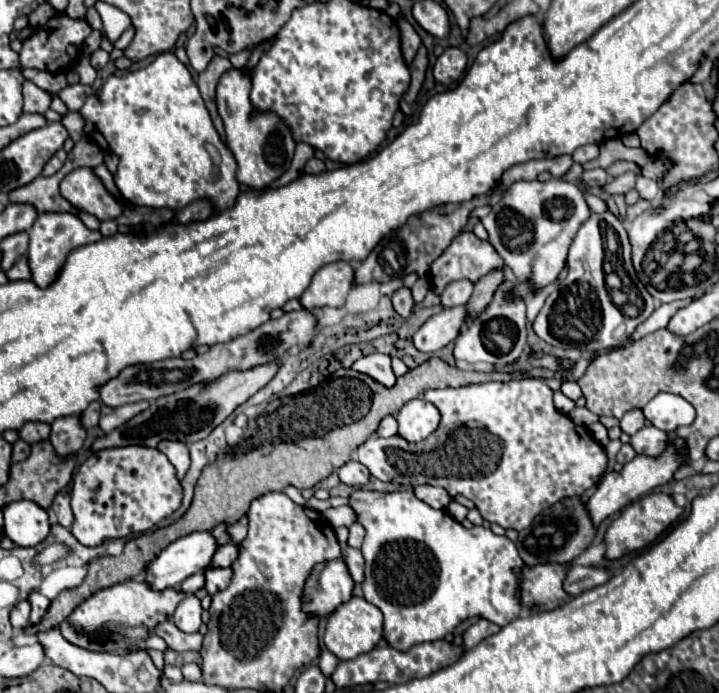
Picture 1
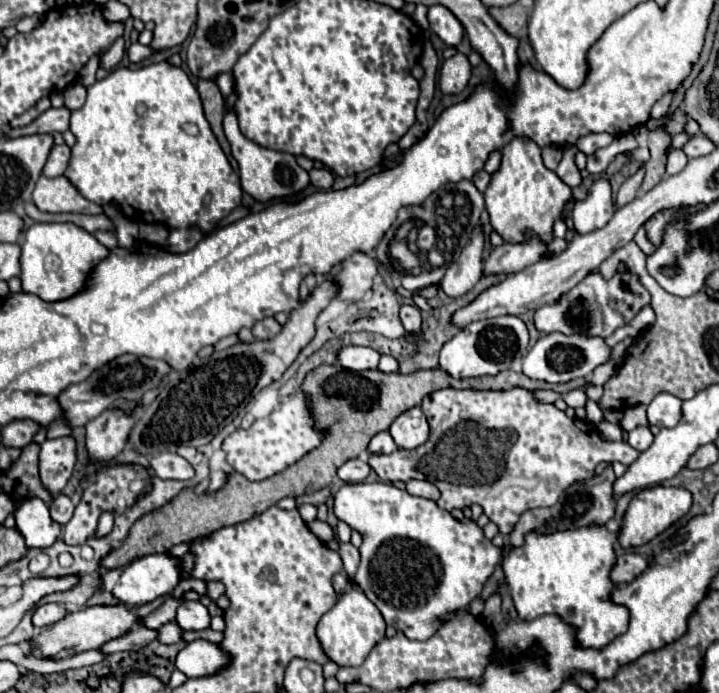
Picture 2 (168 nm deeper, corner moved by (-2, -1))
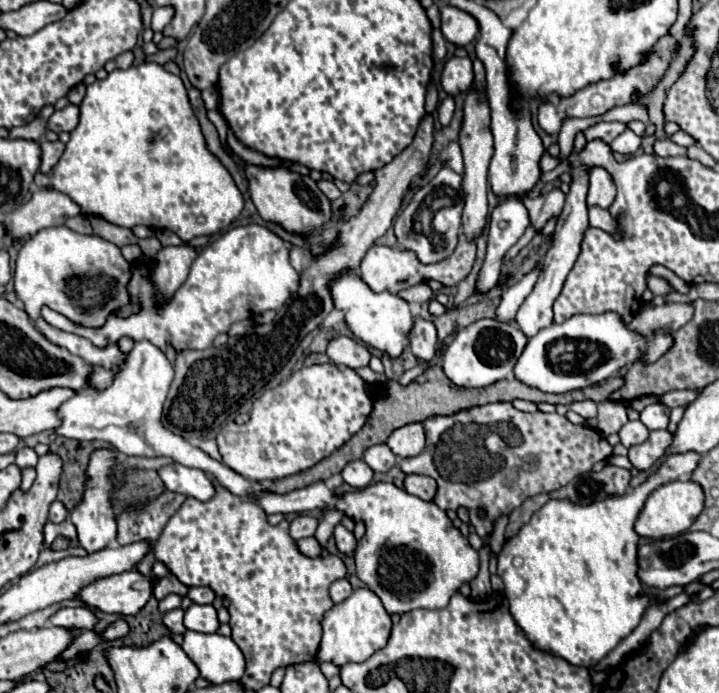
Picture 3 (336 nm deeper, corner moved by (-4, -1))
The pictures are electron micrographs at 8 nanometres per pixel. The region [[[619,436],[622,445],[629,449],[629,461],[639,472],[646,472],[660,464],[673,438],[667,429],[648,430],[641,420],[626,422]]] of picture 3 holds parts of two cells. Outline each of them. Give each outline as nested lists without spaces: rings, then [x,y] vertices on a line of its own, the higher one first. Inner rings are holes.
[[[641,420],[629,421],[619,431],[620,441],[623,446],[630,449],[632,446],[643,444],[650,437],[650,430],[644,426]]]
[[[667,429],[650,431],[650,437],[646,442],[629,449],[629,461],[632,462],[633,468],[639,472],[646,472],[660,464],[672,438],[673,434]]]

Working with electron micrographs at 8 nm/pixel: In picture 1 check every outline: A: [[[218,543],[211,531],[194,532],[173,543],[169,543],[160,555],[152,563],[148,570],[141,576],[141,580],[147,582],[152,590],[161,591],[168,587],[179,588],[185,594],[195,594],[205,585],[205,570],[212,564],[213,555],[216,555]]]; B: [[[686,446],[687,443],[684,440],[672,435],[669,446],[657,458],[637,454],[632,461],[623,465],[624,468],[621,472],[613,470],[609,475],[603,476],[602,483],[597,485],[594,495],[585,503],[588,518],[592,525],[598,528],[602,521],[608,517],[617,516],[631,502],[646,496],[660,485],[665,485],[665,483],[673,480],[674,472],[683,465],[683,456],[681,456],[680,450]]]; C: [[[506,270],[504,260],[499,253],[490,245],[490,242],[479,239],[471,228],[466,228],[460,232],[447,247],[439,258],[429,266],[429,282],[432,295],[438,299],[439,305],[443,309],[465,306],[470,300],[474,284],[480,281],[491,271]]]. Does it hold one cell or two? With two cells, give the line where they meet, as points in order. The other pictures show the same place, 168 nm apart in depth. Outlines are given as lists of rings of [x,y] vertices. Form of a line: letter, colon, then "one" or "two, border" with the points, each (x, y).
A: two, border (204, 572), (200, 571), (191, 574), (179, 587)
B: one
C: two, border (474, 283), (467, 279), (451, 282), (437, 298)

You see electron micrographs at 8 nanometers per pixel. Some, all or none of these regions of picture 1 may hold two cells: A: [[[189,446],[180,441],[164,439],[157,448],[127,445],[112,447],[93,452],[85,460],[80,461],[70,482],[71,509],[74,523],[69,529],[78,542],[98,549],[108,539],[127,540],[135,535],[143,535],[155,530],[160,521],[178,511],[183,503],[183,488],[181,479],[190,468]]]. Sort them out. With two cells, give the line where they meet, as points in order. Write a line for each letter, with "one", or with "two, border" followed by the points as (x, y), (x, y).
A: two, border (156, 448), (166, 455), (168, 461), (175, 469), (176, 476), (180, 480)

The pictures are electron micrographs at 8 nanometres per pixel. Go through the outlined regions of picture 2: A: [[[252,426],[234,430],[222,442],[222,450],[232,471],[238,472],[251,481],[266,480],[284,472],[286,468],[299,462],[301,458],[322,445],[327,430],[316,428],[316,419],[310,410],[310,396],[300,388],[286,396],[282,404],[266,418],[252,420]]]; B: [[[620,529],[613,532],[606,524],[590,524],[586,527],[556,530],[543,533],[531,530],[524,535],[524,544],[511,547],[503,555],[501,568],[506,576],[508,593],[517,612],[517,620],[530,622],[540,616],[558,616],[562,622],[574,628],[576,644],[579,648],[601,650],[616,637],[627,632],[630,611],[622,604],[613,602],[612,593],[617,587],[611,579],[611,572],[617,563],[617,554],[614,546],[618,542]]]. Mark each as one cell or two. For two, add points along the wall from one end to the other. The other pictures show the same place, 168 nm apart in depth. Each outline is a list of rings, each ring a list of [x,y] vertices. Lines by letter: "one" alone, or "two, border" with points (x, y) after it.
A: one
B: one

